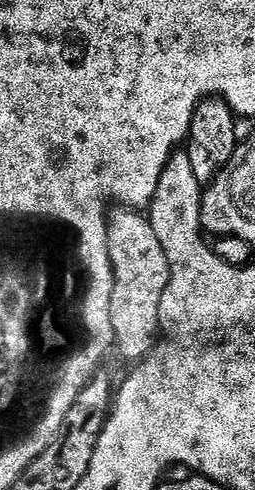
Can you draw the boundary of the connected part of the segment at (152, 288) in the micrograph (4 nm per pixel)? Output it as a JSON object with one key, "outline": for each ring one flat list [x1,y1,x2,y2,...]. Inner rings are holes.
{"outline":[[114,207,106,218,108,231,108,255,114,272,112,287,112,331,117,352,122,352,130,363,138,363,154,352,154,346,160,340,160,299,164,299,164,287,168,287,170,264,168,255,164,255,164,247,160,247,160,239,156,231,152,231,152,223,145,212,125,207]]}

